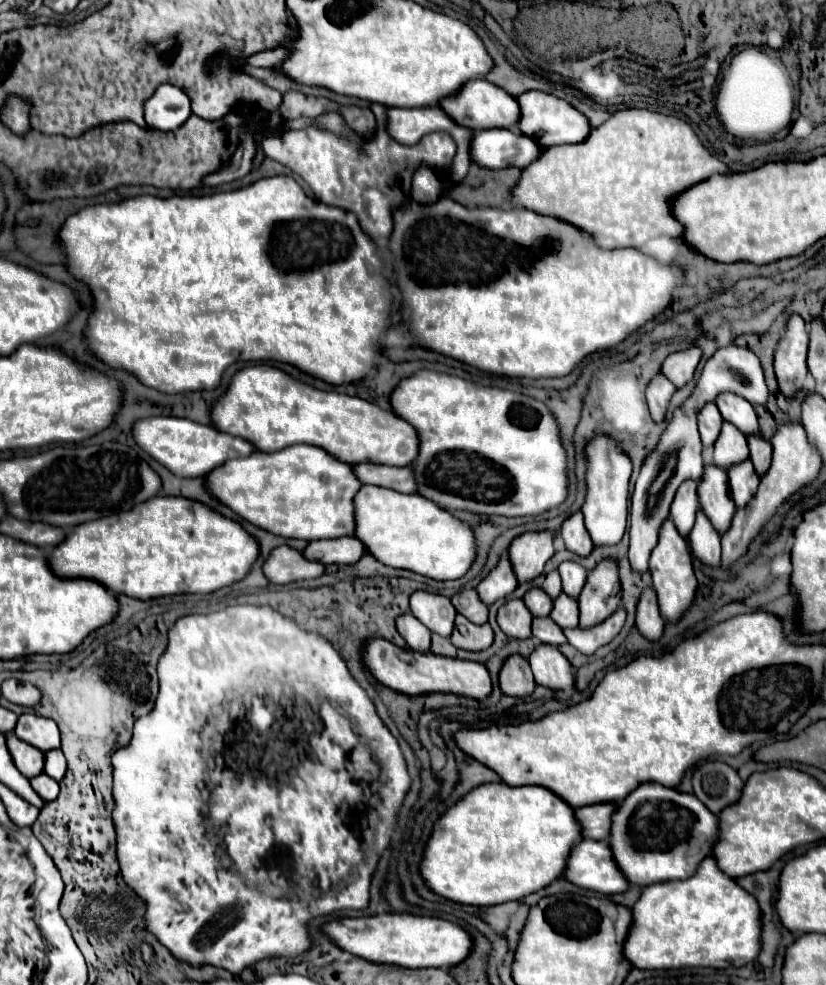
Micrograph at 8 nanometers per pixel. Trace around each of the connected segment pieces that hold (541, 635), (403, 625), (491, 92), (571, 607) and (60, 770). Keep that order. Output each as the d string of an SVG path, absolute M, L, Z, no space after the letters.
M533 618L533 636L539 638L541 642L545 644L553 644L553 646L559 646L559 644L565 644L565 634L563 630L549 618Z
M401 614L397 620L397 632L405 638L407 646L415 652L429 652L431 646L431 632L413 616L413 614Z
M469 80L461 86L461 90L455 96L447 96L439 102L439 108L459 126L471 128L471 130L485 130L485 128L515 128L519 120L519 104L513 96L509 96L505 90L497 88L495 84L489 84L487 80Z
M561 592L561 596L555 600L555 606L551 610L551 618L565 630L565 628L577 628L579 624L579 610L577 600Z
M49 750L45 752L45 774L53 776L57 782L65 776L65 770L67 770L67 762L65 762L65 756L61 750Z

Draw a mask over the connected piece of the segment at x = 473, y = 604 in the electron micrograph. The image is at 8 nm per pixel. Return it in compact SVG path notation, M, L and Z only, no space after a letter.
M461 590L451 598L455 610L463 614L473 624L485 624L487 622L487 606L481 602L477 590Z

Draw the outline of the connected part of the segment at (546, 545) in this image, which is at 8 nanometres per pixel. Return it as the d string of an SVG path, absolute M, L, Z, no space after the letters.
M525 532L509 546L509 558L519 582L529 582L543 572L545 562L555 554L555 532Z

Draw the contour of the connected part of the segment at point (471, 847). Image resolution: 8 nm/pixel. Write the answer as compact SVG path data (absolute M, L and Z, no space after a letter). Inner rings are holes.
M503 782L481 784L457 800L435 822L419 872L425 886L447 900L471 906L497 906L509 900L521 900L523 896L549 886L555 878L561 878L561 872L565 870L565 856L569 856L569 848L573 848L577 838L573 810L563 800L557 800L557 796L547 788L511 788Z

